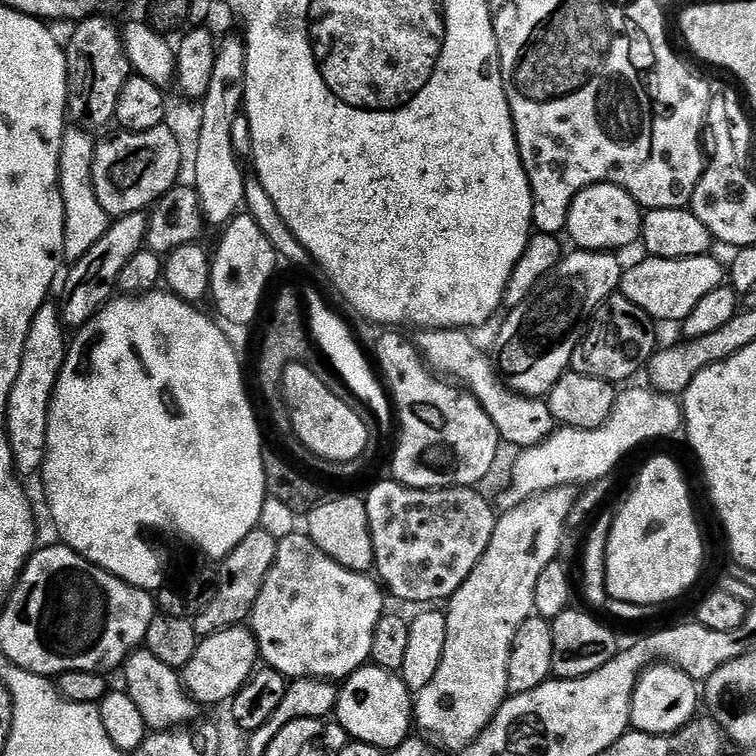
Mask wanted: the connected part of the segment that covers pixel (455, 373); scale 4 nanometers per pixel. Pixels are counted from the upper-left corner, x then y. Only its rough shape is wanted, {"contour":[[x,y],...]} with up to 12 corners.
{"contour":[[455,328],[419,333],[437,373],[459,382],[516,450],[551,436],[540,398],[518,396]]}

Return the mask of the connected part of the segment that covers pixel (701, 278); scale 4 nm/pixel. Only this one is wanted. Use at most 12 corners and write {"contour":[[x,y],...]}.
{"contour":[[715,255],[648,256],[619,295],[682,322],[726,280]]}

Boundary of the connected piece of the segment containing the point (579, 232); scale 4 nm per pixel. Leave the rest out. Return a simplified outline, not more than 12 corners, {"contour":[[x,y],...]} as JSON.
{"contour":[[592,184],[574,198],[577,249],[615,253],[640,240],[642,209],[626,190]]}

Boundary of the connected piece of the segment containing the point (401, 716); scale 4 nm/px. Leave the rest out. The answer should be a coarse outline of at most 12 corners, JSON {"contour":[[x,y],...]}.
{"contour":[[397,673],[343,681],[334,716],[353,741],[391,750],[414,728]]}

